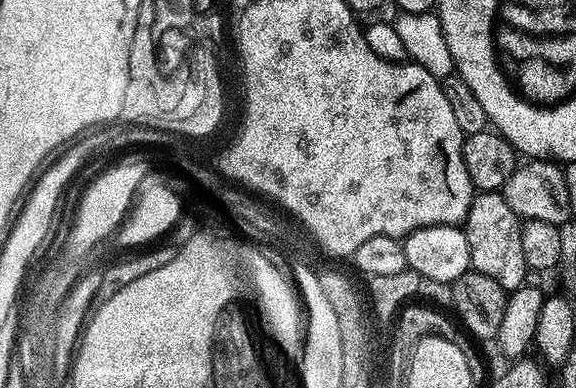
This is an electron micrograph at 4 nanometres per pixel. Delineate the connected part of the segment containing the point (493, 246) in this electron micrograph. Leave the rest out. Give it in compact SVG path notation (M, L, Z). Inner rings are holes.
M499 191L475 193L464 219L464 229L473 269L492 276L508 292L519 289L527 281L529 266L524 258L522 220Z

